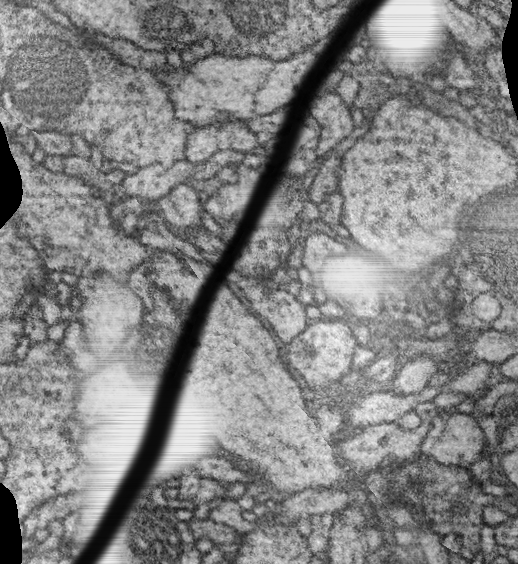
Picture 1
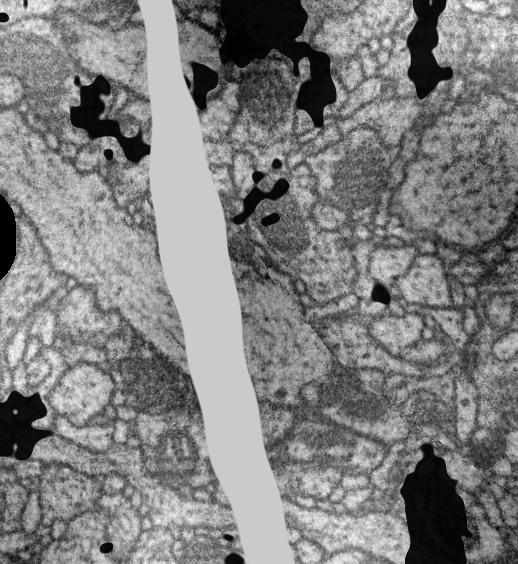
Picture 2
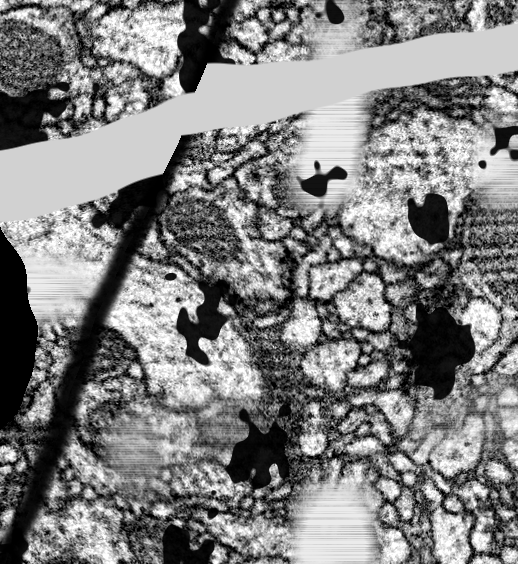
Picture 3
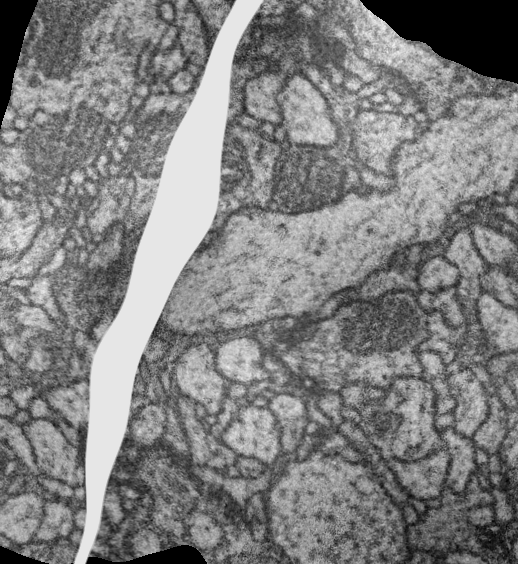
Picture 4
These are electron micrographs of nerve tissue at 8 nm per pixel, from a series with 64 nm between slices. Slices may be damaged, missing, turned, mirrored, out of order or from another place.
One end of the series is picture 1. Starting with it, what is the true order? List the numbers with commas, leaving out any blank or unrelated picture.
1, 4, 3, 2

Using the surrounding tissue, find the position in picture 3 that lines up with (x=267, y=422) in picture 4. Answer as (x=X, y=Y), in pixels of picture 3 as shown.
(x=344, y=292)

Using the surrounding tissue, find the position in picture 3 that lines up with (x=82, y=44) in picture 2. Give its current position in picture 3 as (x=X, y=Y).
(x=76, y=30)

